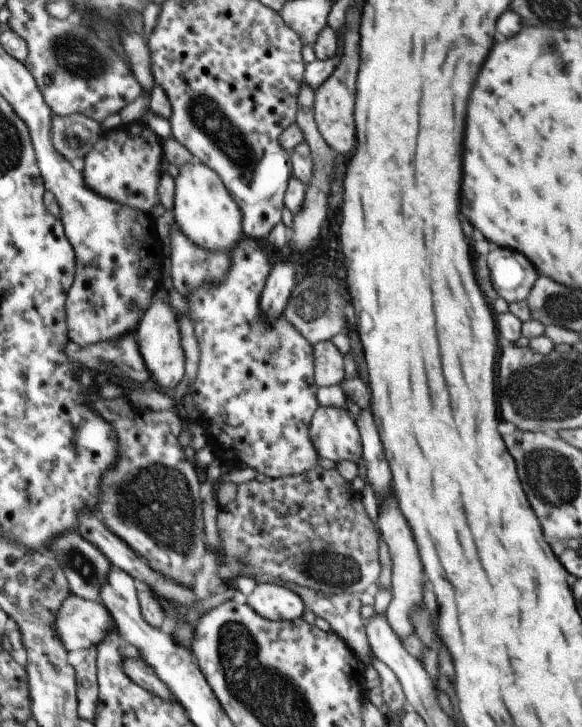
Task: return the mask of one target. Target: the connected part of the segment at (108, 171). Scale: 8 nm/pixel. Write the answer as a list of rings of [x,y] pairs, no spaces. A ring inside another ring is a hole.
[[[142,120],[130,126],[110,129],[84,157],[84,182],[90,190],[112,202],[150,213],[154,207],[161,205],[158,182],[162,174],[160,164],[164,157],[162,141]]]

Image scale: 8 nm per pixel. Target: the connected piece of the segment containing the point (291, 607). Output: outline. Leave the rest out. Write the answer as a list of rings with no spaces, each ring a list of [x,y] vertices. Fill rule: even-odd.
[[[258,583],[247,596],[247,603],[262,618],[271,621],[299,620],[304,614],[304,603],[296,592],[283,584]]]

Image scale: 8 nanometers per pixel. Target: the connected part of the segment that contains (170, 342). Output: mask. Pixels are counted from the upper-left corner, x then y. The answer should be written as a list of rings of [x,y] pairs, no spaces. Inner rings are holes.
[[[168,299],[155,300],[150,305],[146,314],[142,316],[142,320],[138,322],[135,340],[140,348],[144,364],[152,379],[156,380],[156,384],[162,388],[176,388],[185,374],[185,356],[176,310],[169,304]]]

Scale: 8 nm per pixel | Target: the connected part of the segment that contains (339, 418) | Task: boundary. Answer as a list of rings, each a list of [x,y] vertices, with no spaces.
[[[319,406],[310,422],[310,440],[314,450],[322,458],[329,458],[332,462],[348,460],[358,465],[362,456],[362,441],[355,418],[344,408],[324,408]]]

